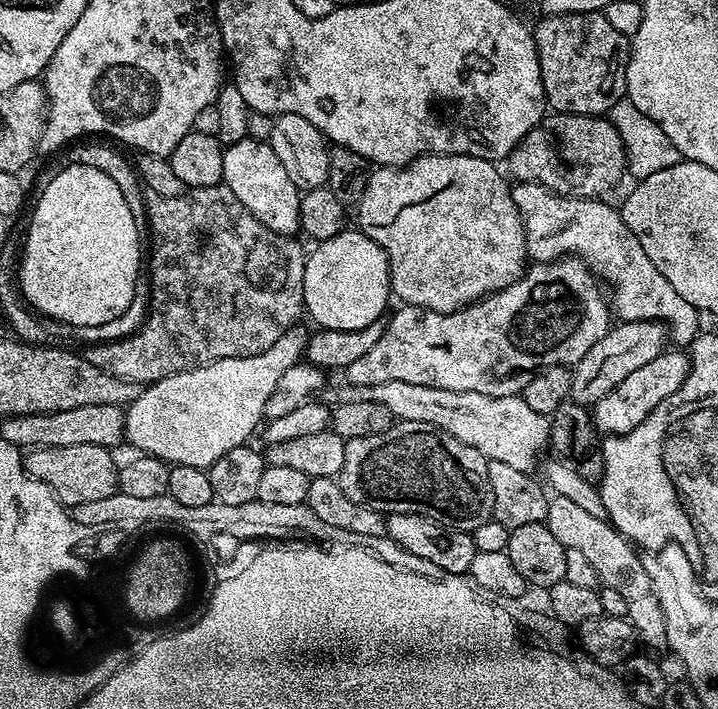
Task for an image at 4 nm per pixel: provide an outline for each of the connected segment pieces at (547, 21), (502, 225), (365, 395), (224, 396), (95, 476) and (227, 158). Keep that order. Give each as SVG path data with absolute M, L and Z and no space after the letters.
M603 11L544 16L534 24L534 35L544 98L552 112L598 116L608 114L618 101L625 99L623 74L630 44L606 22Z
M425 154L417 156L409 164L397 169L387 166L376 166L369 171L366 190L362 194L358 211L360 211L359 231L364 232L374 242L378 242L384 249L388 259L388 278L390 281L390 292L405 305L414 308L426 308L430 312L455 312L466 304L473 304L492 292L502 290L519 280L526 271L526 257L528 247L524 245L524 223L520 217L518 206L512 197L512 188L506 179L505 173L500 172L491 164L491 159L482 156L469 156L467 154Z
M382 382L378 386L348 386L343 399L354 402L378 402L390 410L396 420L426 422L432 428L458 438L466 446L474 446L484 459L506 462L514 470L531 473L543 448L549 447L549 417L526 406L519 395L487 396L477 392L455 392L434 386L418 386L414 382Z
M295 324L283 330L270 347L257 355L209 361L153 381L141 391L139 398L127 407L127 441L130 444L132 442L138 448L137 451L159 458L168 464L180 464L182 468L210 468L222 454L250 440L249 437L258 422L263 421L265 404L277 388L282 374L303 359L307 351L309 333L301 326Z
M54 446L53 448L34 448L24 456L24 468L27 470L29 476L34 477L35 480L40 480L46 486L50 486L50 490L58 497L58 499L60 499L61 504L67 506L69 509L74 509L82 502L102 502L102 498L110 498L111 496L116 495L118 491L118 461L116 462L112 455L113 453L109 451L109 449L103 448L102 446Z
M245 138L224 149L224 178L222 183L234 190L234 198L246 206L262 223L277 234L292 234L300 225L301 189L290 182L278 154L274 154L271 143Z

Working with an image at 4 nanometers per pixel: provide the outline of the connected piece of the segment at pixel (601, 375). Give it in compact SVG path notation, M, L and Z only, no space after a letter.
M625 320L613 323L608 332L602 334L602 338L598 338L598 342L594 342L594 346L586 350L586 354L582 354L578 370L572 372L571 399L578 404L594 406L599 400L606 398L606 394L610 394L610 390L614 390L614 386L618 386L622 378L628 377L632 371L638 370L651 359L658 358L658 354L665 350L665 333L653 321Z

